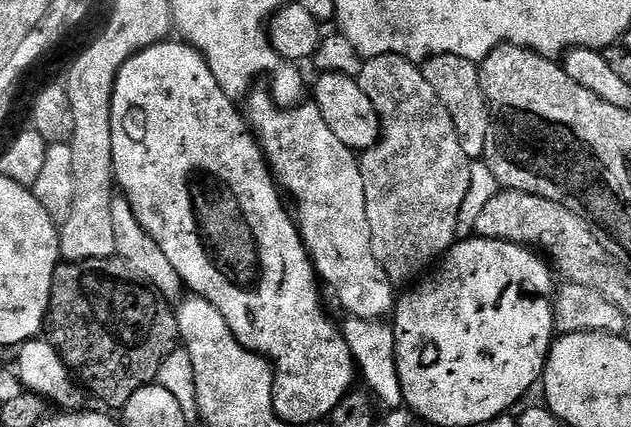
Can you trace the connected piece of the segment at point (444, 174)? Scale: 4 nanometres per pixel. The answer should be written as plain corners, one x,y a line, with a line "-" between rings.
393,54
374,56
363,63
358,81
380,118
380,141
363,151
358,158
366,196
366,220
370,224
372,255
393,284
411,283
419,279
433,263
443,259
457,241
455,229
458,228
458,214
462,200
469,191
470,159
462,152
454,120
450,120
434,88
426,84
426,76
417,63
407,62
402,56

